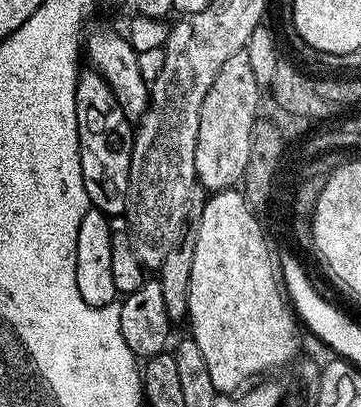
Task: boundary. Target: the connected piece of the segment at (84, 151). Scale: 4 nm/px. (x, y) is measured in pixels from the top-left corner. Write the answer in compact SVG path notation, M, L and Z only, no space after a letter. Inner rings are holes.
M85 69L78 74L75 109L77 110L77 139L81 143L83 185L87 189L89 202L104 215L124 216L129 206L134 124L130 123L123 113L115 93L105 84L105 78L93 69Z

